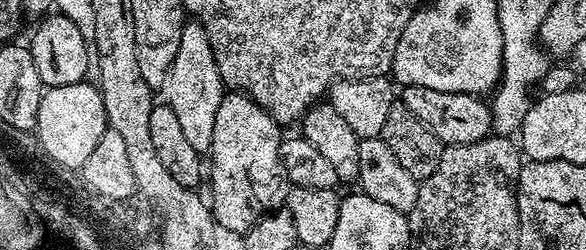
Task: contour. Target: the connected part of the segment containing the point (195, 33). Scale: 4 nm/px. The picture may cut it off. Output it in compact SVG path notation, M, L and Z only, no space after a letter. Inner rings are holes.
M189 20L182 31L178 55L174 55L174 63L168 72L168 84L164 86L162 96L170 111L174 111L186 139L193 145L194 151L201 155L207 154L214 143L214 115L218 115L218 107L225 95L226 86L220 77L220 68L206 31L199 21Z

